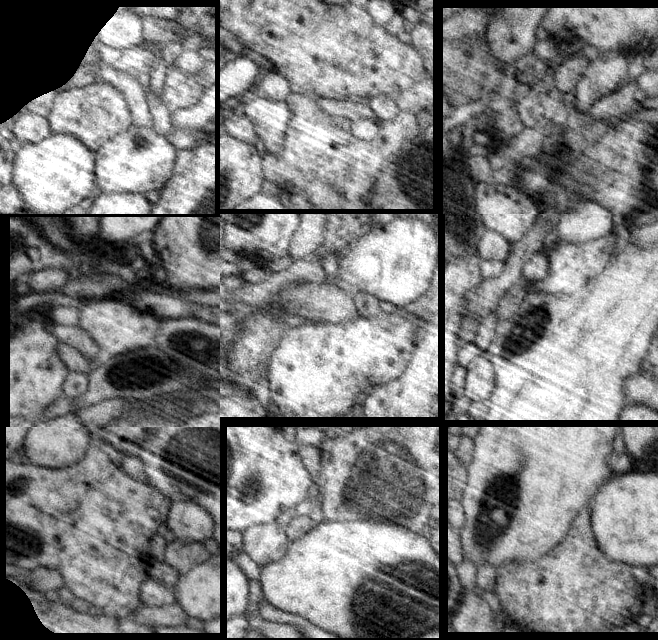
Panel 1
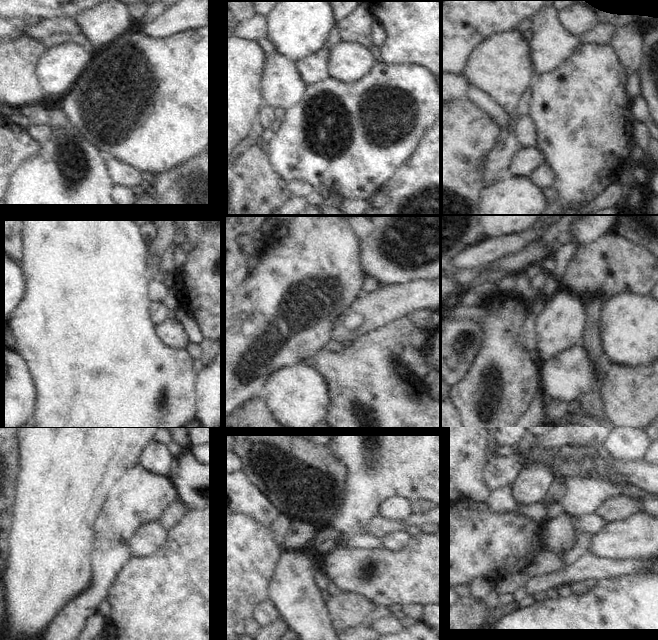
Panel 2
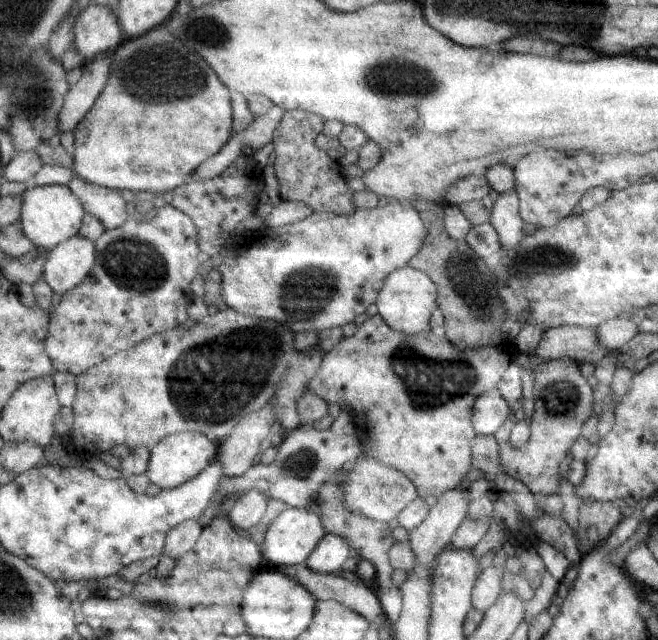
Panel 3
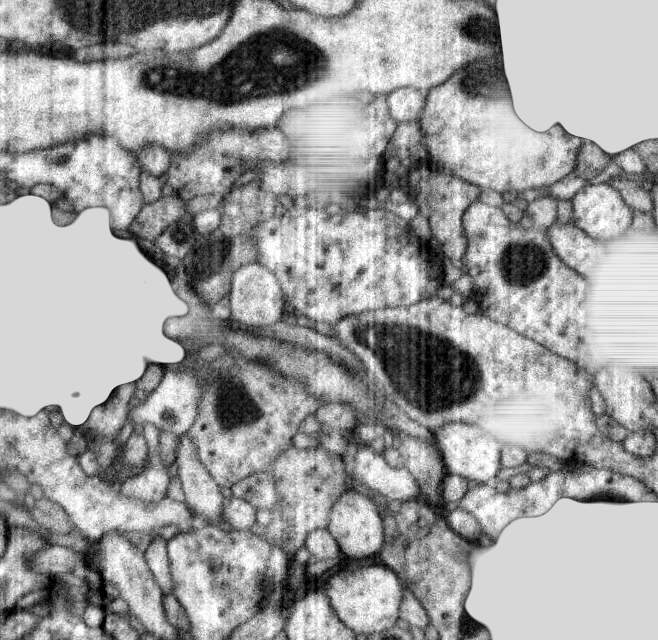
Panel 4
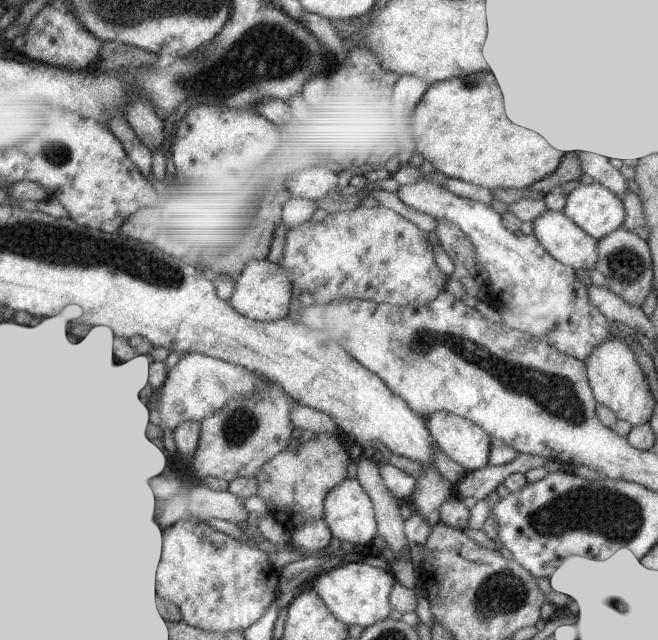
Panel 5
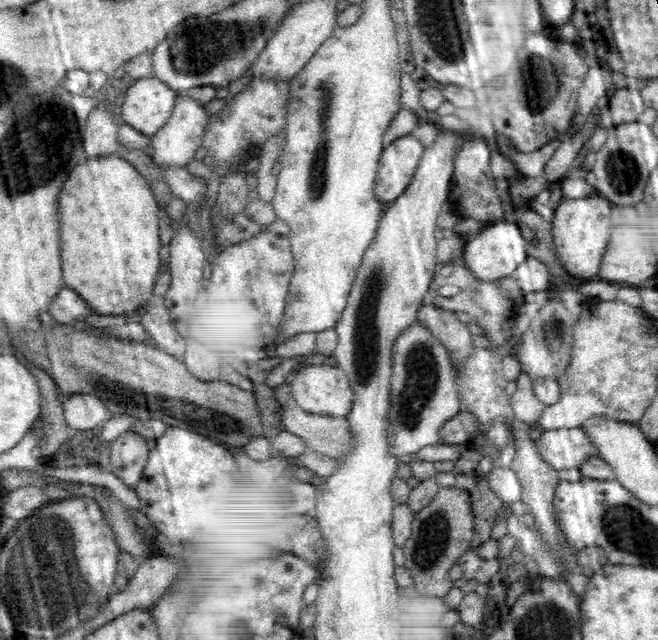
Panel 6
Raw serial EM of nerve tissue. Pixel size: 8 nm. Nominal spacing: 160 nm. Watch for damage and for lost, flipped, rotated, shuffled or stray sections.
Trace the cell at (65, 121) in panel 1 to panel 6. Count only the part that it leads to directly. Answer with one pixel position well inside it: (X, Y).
(630, 259)

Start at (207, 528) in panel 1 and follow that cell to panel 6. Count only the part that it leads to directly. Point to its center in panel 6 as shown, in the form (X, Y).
(173, 147)

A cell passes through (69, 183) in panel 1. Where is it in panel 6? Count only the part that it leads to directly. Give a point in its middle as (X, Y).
(581, 229)

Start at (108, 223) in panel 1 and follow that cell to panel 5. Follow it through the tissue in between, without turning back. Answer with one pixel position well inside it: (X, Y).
(347, 510)

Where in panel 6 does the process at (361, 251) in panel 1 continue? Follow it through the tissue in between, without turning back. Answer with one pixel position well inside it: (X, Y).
(325, 390)

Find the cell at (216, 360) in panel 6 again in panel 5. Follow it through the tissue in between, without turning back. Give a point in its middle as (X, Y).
(315, 182)

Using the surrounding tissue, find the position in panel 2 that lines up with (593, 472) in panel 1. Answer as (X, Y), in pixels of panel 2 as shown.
(32, 317)

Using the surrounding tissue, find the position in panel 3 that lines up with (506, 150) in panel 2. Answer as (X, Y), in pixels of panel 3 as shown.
(122, 450)

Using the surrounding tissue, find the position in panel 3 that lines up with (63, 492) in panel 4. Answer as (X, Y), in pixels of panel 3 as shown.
(594, 492)

